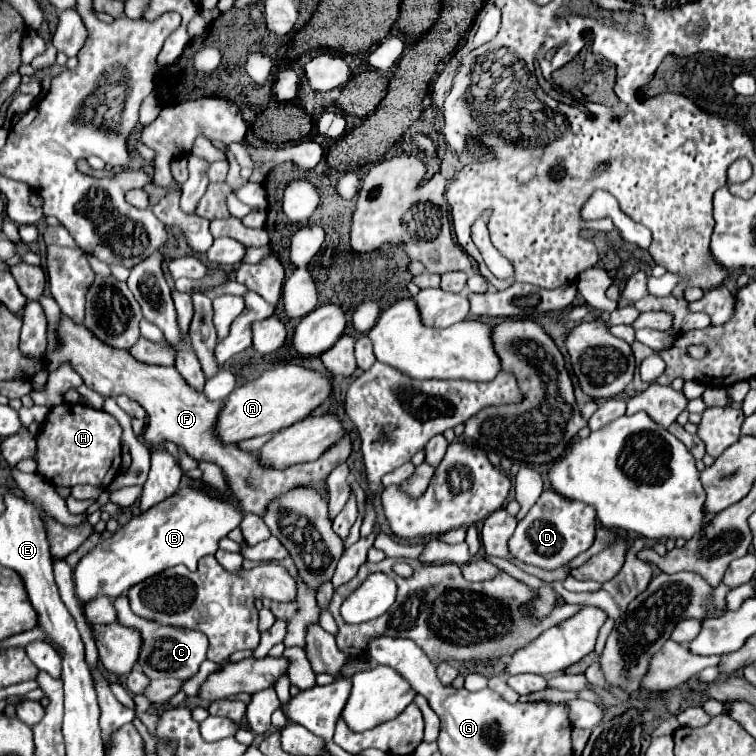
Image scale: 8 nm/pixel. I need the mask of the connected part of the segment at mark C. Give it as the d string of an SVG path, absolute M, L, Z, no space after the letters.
M126 595L116 597L114 607L118 611L118 621L122 625L140 629L140 633L144 637L144 647L142 647L138 663L140 663L142 671L146 673L146 677L150 677L150 679L162 679L162 677L190 679L198 673L198 667L206 659L206 651L208 651L208 639L206 639L204 633L190 631L190 629L180 629L180 627L164 627L164 625L158 625L156 621L140 619L138 615L132 613Z

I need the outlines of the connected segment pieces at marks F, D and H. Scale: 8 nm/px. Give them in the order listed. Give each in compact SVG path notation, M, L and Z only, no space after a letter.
M64 315L58 327L58 335L60 335L60 349L46 355L46 371L54 371L62 361L70 361L74 369L78 369L78 375L84 379L84 385L88 389L104 397L126 395L138 401L148 413L148 427L144 431L146 443L158 447L162 445L162 441L170 439L176 445L184 447L192 459L212 461L220 465L228 489L238 501L242 501L244 511L264 517L270 501L282 497L284 493L296 487L314 487L322 495L322 499L328 501L326 477L334 467L338 467L342 461L348 459L350 455L348 437L342 439L340 445L334 445L334 449L328 449L322 455L322 459L312 463L292 465L286 469L274 469L262 465L262 461L252 451L242 451L238 443L222 443L222 439L216 435L216 423L224 407L224 401L210 401L204 393L186 385L186 381L182 381L182 375L174 367L148 365L136 361L126 349L114 349L112 345L102 343L84 325L74 325L74 321L70 321Z
M548 489L530 507L526 517L518 521L518 527L508 541L508 551L524 565L534 565L540 569L558 569L570 563L580 553L584 553L594 543L594 531L596 511L590 505L566 499L558 491Z
M62 403L50 409L46 421L42 423L42 429L36 437L36 453L34 461L38 465L36 473L46 477L46 481L54 487L76 487L76 485L94 485L98 489L106 489L120 473L122 465L122 427L120 423L98 409L92 409L84 403Z

